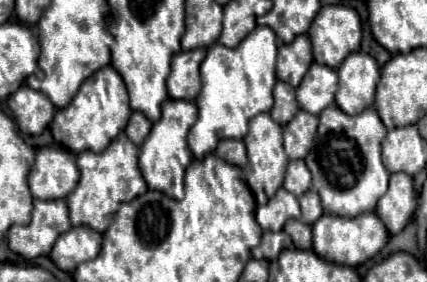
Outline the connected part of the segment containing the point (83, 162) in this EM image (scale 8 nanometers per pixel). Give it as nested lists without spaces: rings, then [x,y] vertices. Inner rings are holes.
[[[121,132],[103,152],[81,152],[77,156],[77,168],[81,172],[81,180],[75,186],[75,190],[65,198],[69,206],[71,224],[89,224],[95,232],[105,232],[109,228],[109,218],[123,202],[129,202],[141,194],[147,192],[147,184],[141,176],[139,164],[139,148]],[[71,198],[73,198],[73,210],[71,210]]]

